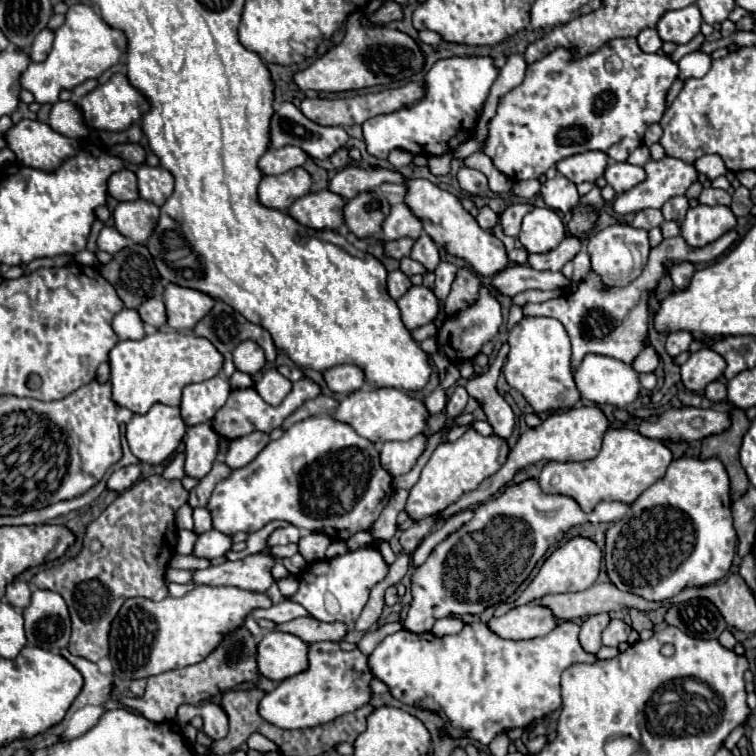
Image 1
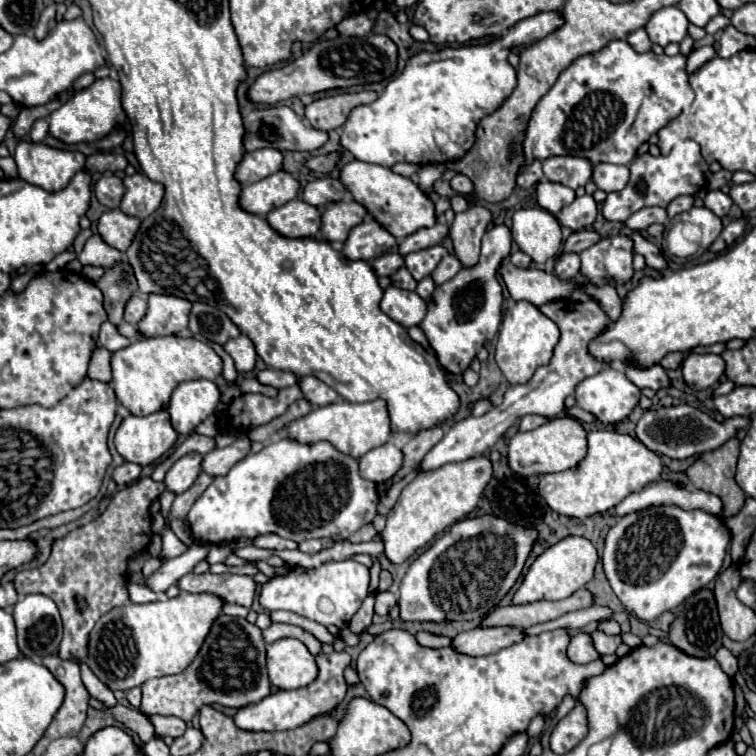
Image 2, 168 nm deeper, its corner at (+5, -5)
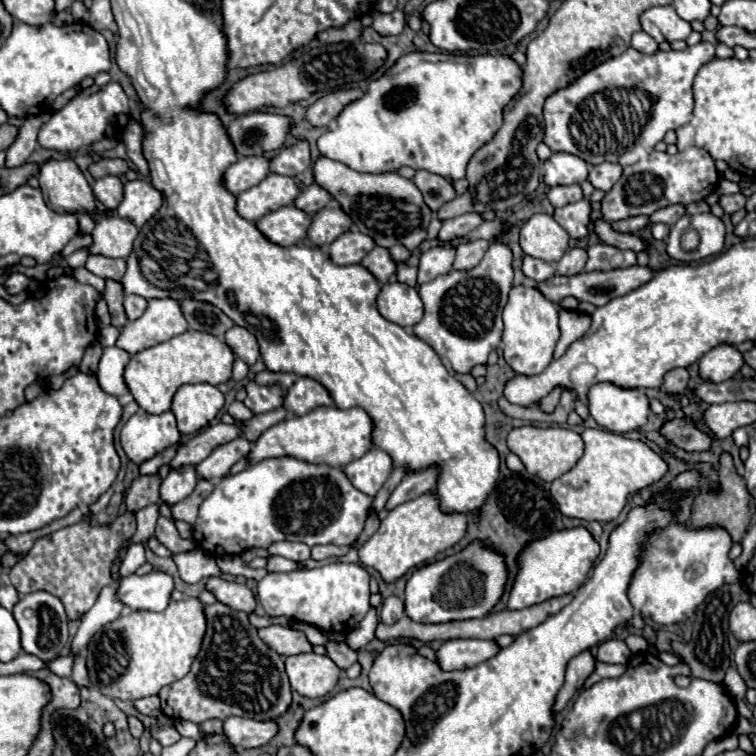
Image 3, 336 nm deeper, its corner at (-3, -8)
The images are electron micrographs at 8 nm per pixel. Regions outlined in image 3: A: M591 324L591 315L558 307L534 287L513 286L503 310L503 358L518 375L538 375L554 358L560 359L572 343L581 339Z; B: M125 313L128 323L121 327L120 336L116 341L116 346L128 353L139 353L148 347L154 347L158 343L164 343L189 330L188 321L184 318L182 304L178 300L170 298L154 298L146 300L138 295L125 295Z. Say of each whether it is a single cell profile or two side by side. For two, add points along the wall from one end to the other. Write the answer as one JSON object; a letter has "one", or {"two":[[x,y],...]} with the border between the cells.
{"A":{"two":[[558,307],[560,334],[553,350],[552,355],[554,357]]},"B":{"two":[[148,300],[143,313],[138,318],[128,322]]}}

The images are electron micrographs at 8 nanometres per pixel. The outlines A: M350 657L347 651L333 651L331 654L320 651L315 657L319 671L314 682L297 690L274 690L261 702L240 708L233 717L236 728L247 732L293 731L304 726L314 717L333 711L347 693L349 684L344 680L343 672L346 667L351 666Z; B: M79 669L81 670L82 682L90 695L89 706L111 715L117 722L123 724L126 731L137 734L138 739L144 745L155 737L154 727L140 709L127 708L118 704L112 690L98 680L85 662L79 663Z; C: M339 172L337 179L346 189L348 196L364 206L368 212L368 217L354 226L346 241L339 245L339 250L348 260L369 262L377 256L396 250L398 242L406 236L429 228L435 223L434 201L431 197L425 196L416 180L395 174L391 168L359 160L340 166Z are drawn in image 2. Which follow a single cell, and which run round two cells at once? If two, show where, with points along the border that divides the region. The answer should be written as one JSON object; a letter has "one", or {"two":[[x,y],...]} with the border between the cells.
{"A":"one","B":{"two":[[90,696],[99,699],[106,706],[117,704]]},"C":{"two":[[368,216],[371,216],[398,241]]}}

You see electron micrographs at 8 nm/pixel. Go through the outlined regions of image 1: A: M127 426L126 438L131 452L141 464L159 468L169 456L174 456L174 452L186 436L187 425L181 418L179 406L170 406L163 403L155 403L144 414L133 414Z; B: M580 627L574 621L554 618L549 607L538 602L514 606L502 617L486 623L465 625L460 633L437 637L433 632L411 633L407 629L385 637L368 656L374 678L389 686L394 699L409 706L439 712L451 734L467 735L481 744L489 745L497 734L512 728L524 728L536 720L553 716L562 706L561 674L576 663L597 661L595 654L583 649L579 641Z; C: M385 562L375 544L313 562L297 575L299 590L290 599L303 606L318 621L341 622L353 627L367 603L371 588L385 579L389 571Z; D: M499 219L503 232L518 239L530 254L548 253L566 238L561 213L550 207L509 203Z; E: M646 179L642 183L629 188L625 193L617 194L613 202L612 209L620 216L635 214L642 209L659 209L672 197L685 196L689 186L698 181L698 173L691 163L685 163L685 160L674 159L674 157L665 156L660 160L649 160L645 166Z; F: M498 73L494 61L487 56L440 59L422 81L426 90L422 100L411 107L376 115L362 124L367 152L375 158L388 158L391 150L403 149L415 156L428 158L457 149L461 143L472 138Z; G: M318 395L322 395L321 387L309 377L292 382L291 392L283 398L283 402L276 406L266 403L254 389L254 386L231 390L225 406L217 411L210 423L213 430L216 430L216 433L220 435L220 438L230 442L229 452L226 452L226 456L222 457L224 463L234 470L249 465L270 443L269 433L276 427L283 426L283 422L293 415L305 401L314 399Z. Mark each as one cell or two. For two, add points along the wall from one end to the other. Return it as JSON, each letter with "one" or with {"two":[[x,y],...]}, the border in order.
{"A":"one","B":{"two":[[560,620],[547,634],[524,639],[503,638],[491,630],[486,625],[486,622]]},"C":"one","D":{"two":[[534,208],[521,220],[516,237]]},"E":"one","F":"one","G":{"two":[[268,434],[264,431],[253,430],[229,441]]}}

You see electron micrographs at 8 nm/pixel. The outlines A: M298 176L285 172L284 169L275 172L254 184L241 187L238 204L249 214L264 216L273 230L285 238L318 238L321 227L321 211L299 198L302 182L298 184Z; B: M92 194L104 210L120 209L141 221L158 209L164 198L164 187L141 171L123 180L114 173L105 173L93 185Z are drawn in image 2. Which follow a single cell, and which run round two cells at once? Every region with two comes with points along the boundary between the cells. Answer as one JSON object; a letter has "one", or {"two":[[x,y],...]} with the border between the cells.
{"A":{"two":[[298,197],[290,199],[278,207],[274,207],[264,216]]},"B":{"two":[[123,180],[124,191],[119,201],[119,208]]}}

